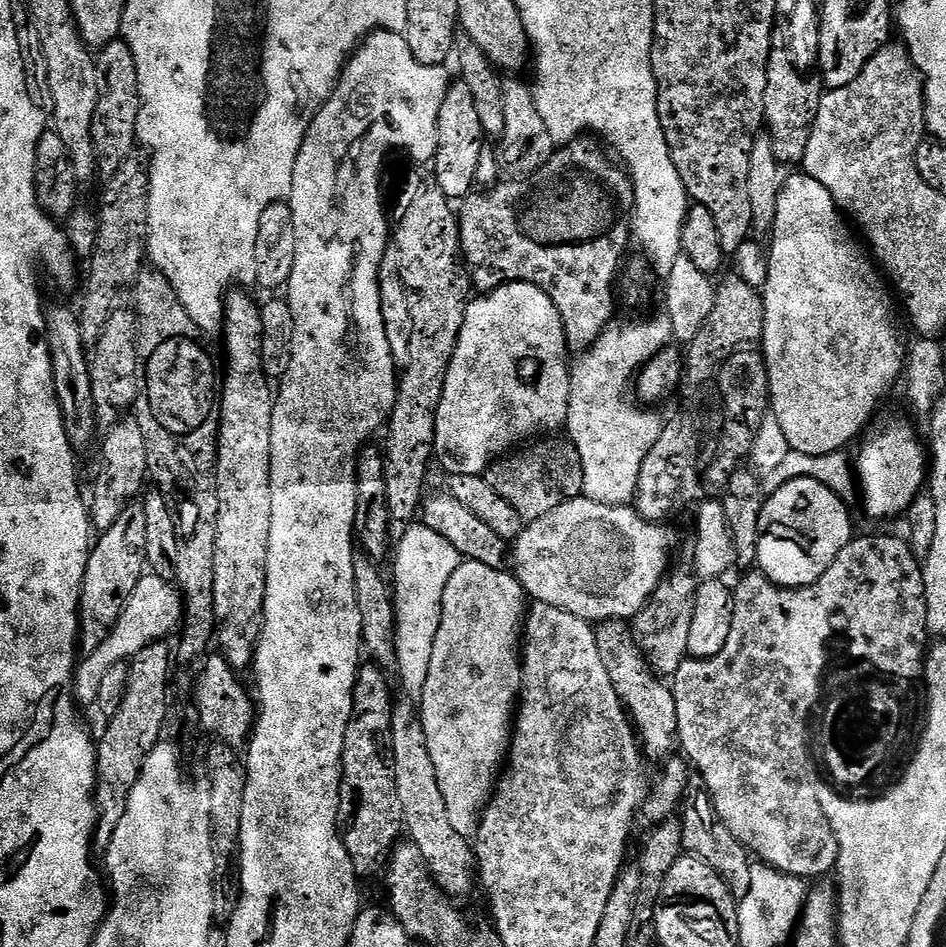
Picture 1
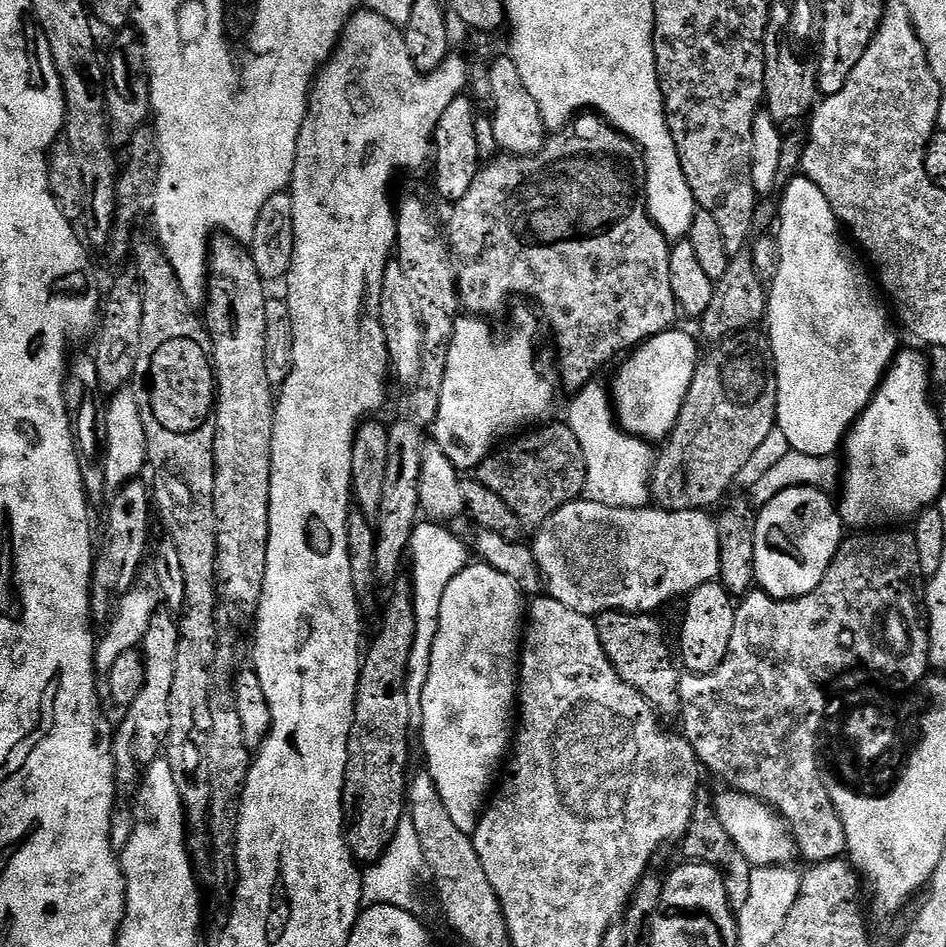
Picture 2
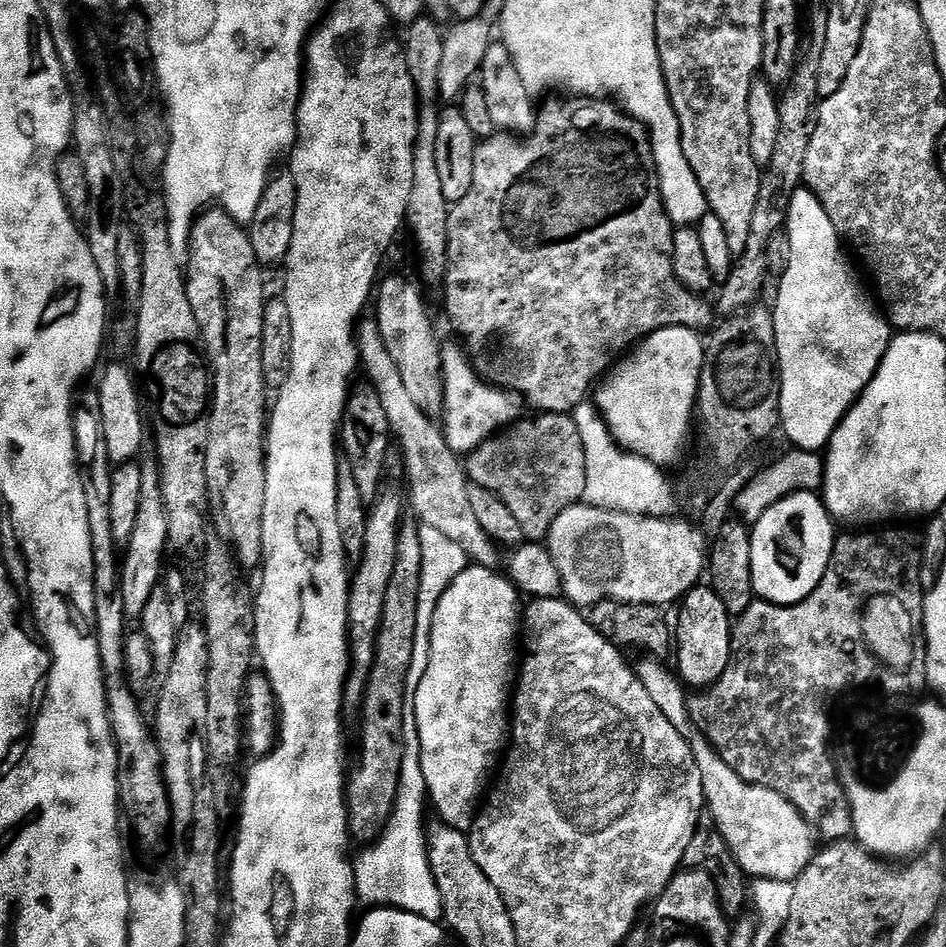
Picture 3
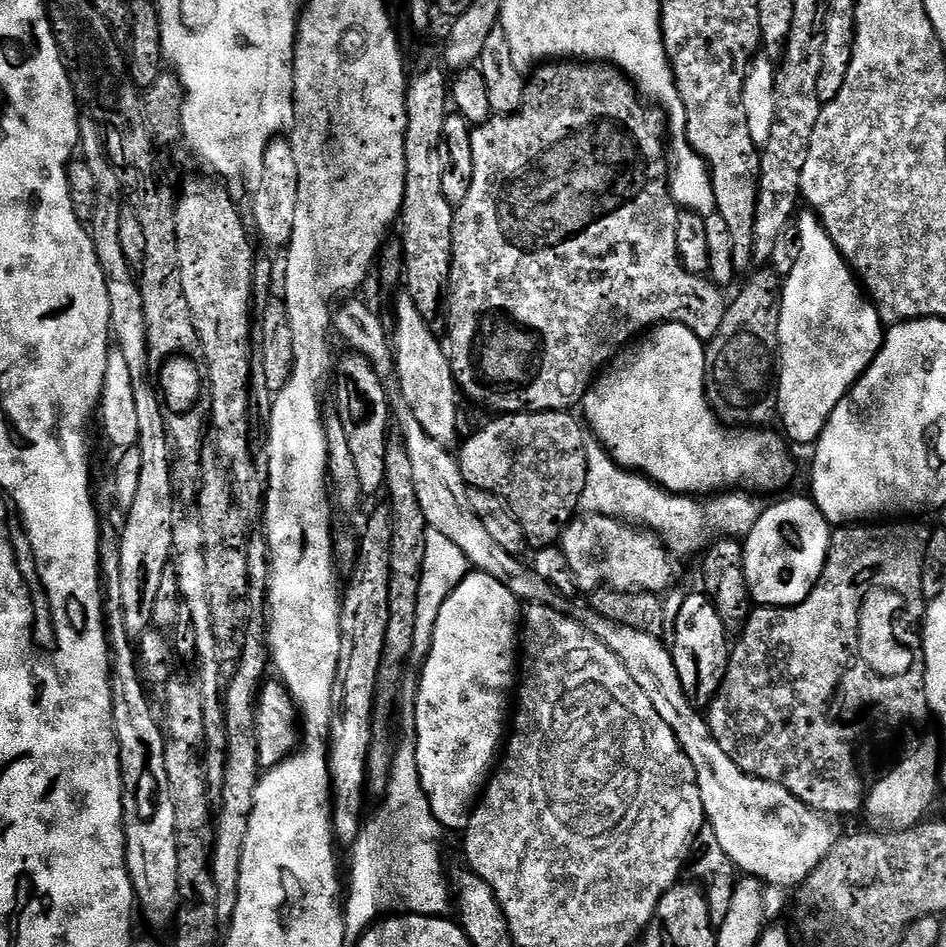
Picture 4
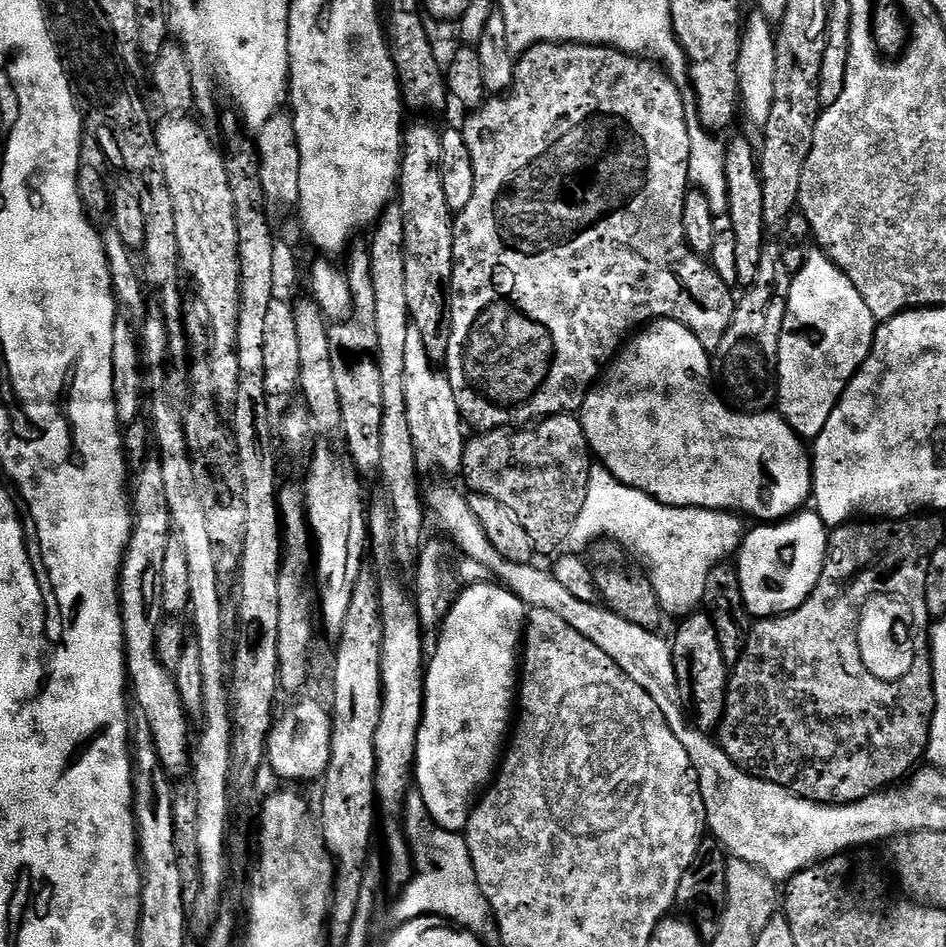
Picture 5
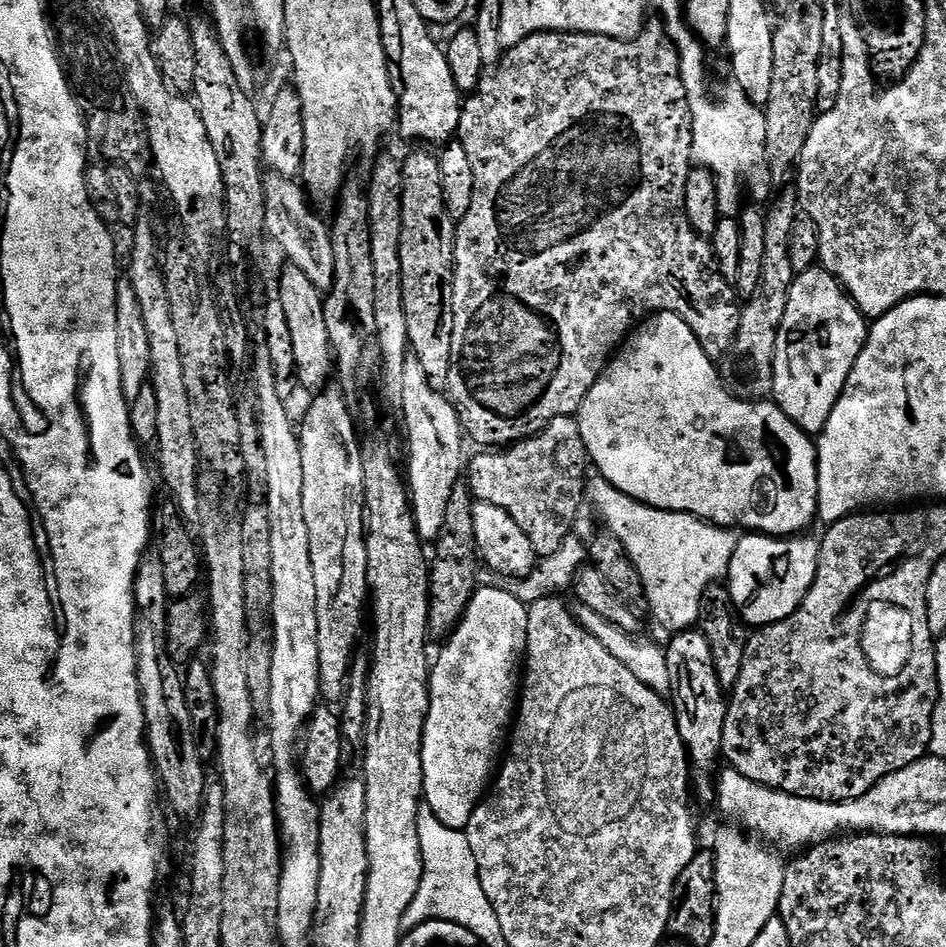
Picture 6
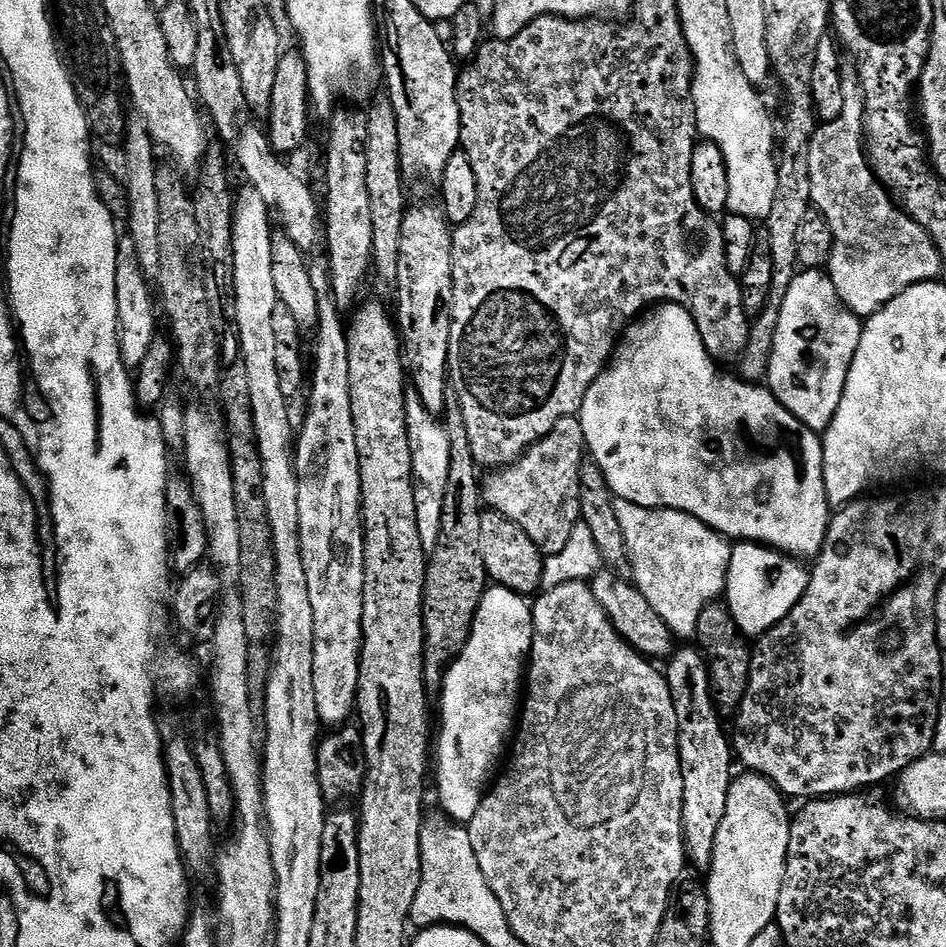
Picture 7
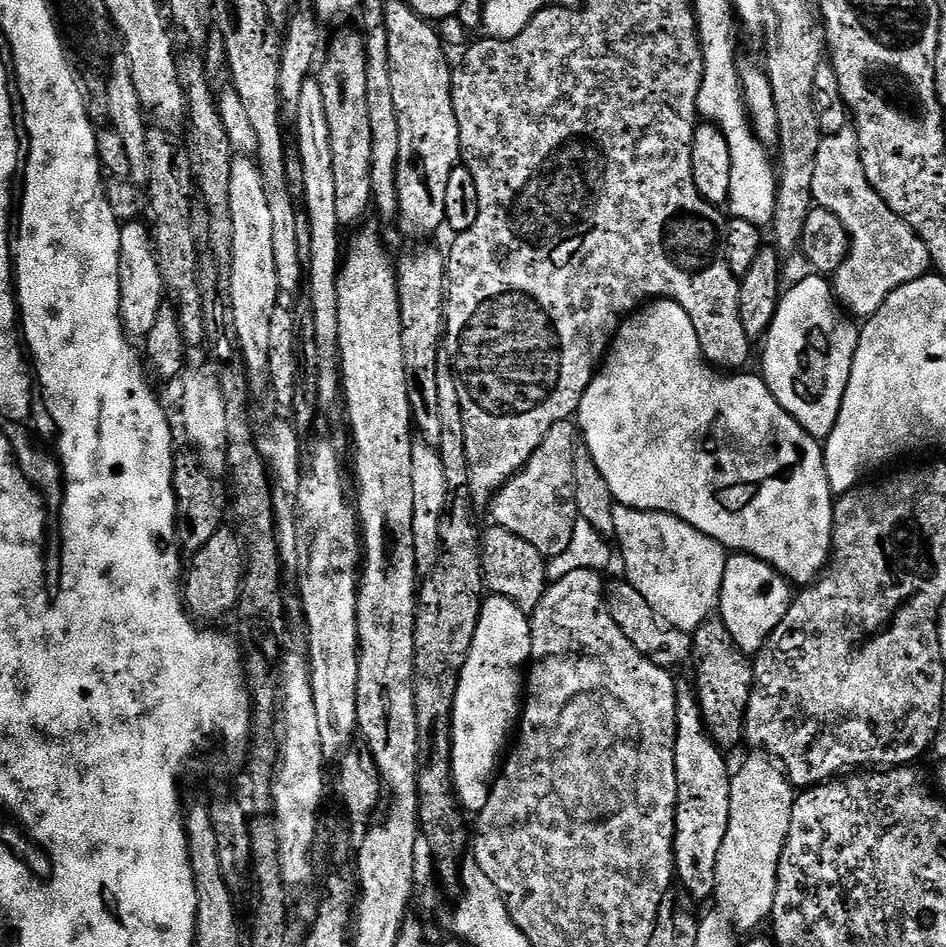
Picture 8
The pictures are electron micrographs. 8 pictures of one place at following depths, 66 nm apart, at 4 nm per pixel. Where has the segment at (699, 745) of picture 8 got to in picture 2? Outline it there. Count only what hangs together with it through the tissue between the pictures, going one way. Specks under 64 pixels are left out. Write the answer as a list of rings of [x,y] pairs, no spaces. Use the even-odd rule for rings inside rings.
[[[713,582],[688,593],[686,603],[684,621],[680,624],[679,663],[688,672],[712,672],[720,665],[722,658],[726,658],[726,650],[730,650],[730,634],[734,634],[736,617],[734,598],[721,584]]]

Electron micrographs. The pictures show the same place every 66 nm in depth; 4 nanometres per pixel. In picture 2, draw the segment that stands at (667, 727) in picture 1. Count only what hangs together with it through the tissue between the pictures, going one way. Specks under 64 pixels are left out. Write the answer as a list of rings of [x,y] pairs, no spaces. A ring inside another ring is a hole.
[[[601,612],[599,616],[595,617],[595,621],[598,638],[602,642],[602,650],[606,650],[606,658],[610,658],[618,678],[622,678],[622,682],[634,686],[634,690],[638,690],[638,694],[642,694],[642,698],[661,717],[672,716],[672,718],[676,718],[680,714],[680,677],[682,672],[674,663],[673,653],[672,656],[668,653],[668,640],[664,637],[664,628],[655,620],[656,618],[652,614]]]

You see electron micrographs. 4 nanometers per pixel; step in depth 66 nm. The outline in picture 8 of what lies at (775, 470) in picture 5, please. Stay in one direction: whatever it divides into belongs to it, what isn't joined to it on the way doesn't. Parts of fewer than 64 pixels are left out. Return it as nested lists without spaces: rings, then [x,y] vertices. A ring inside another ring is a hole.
[[[653,300],[647,306],[633,312],[621,324],[612,338],[610,351],[602,367],[593,376],[590,386],[582,394],[578,413],[578,428],[582,433],[582,444],[590,450],[594,462],[598,462],[598,470],[602,470],[602,478],[606,478],[606,483],[610,485],[617,505],[637,508],[643,512],[665,512],[682,518],[682,522],[694,526],[694,530],[717,540],[729,553],[758,558],[770,564],[793,585],[807,586],[821,575],[822,570],[829,567],[832,554],[832,527],[836,519],[834,518],[834,493],[824,465],[824,450],[821,441],[811,436],[776,401],[763,375],[740,375],[744,374],[718,374],[717,369],[705,360],[702,346],[698,342],[698,334],[694,330],[694,322],[690,322],[690,314],[686,314],[682,306],[678,306],[673,300]]]

